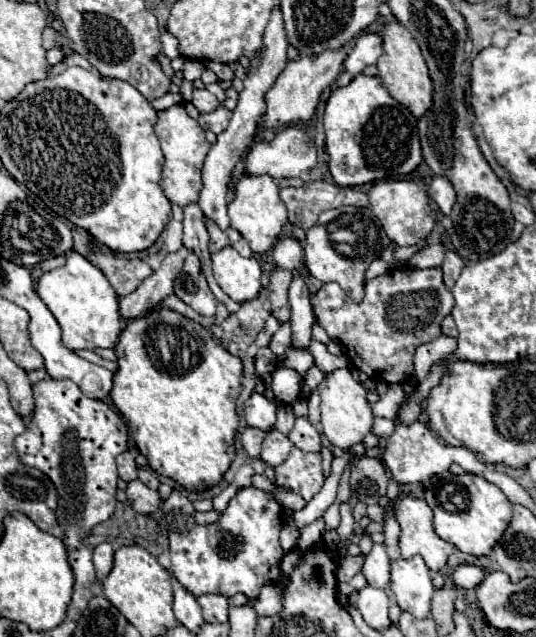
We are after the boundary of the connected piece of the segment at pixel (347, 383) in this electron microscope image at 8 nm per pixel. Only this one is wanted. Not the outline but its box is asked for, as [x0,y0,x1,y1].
[318,369,372,449]

